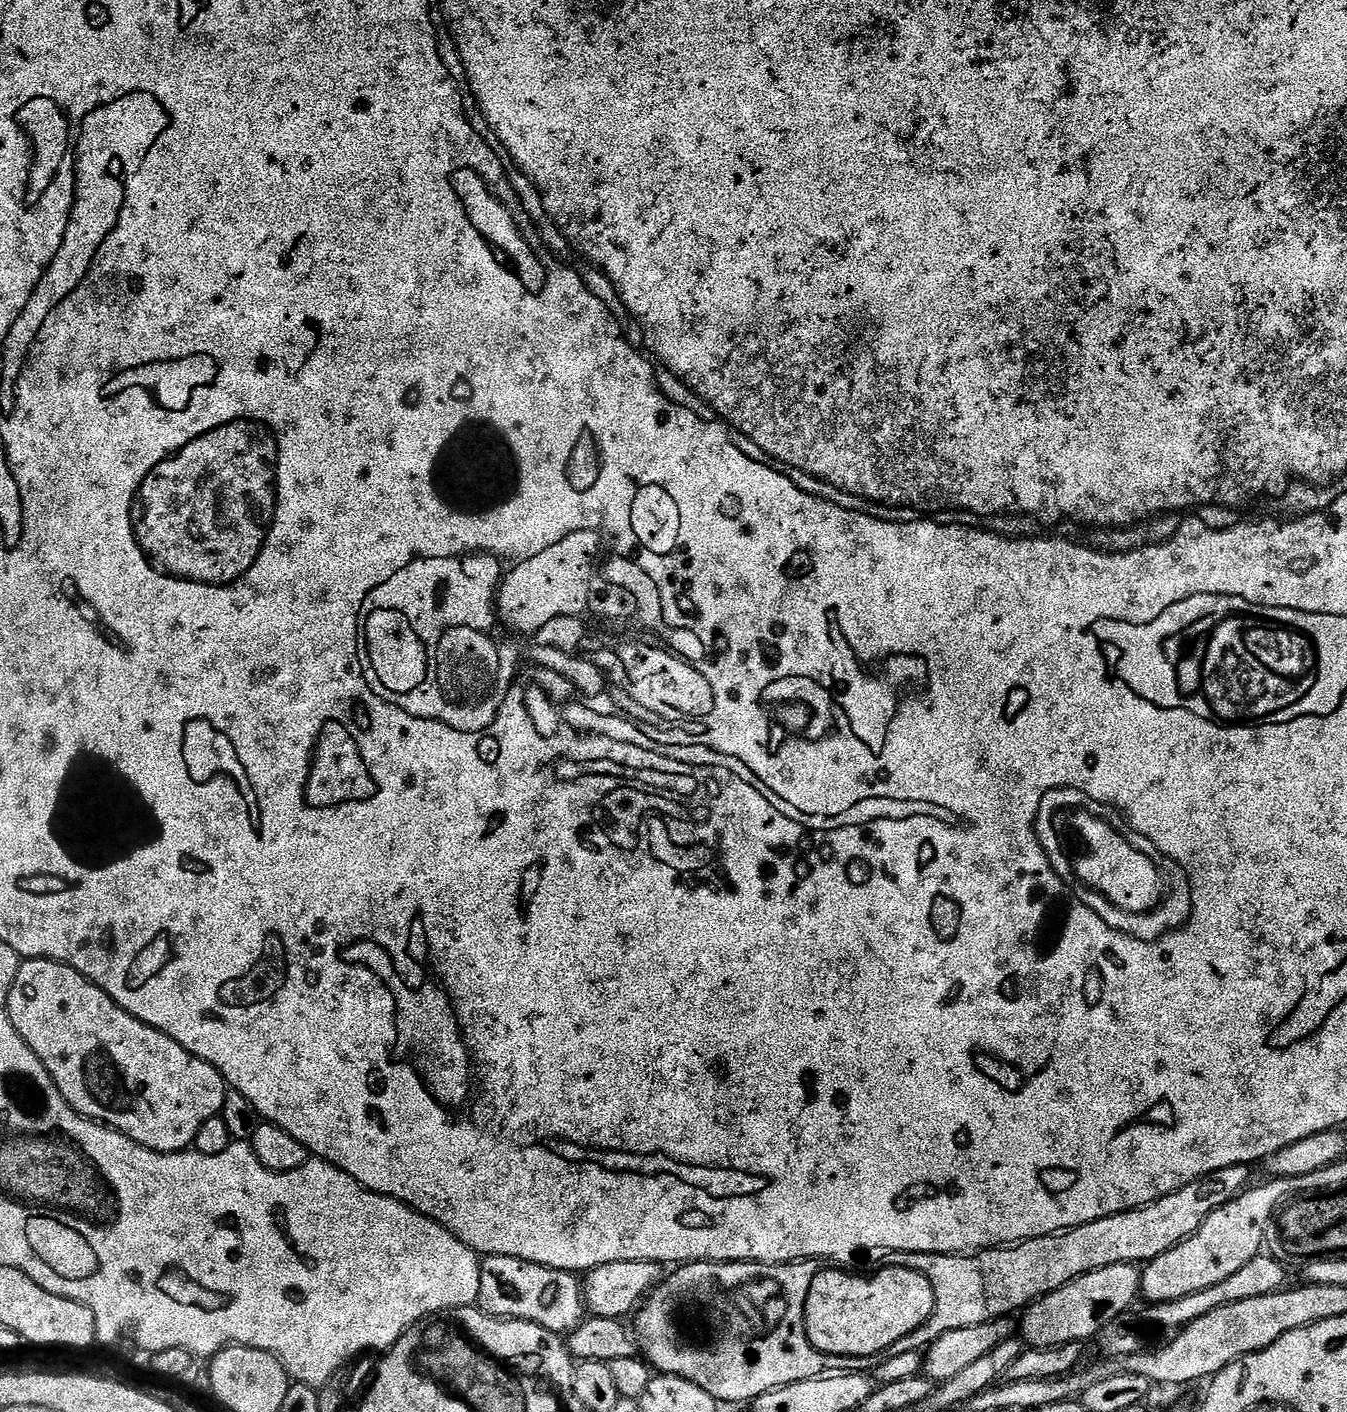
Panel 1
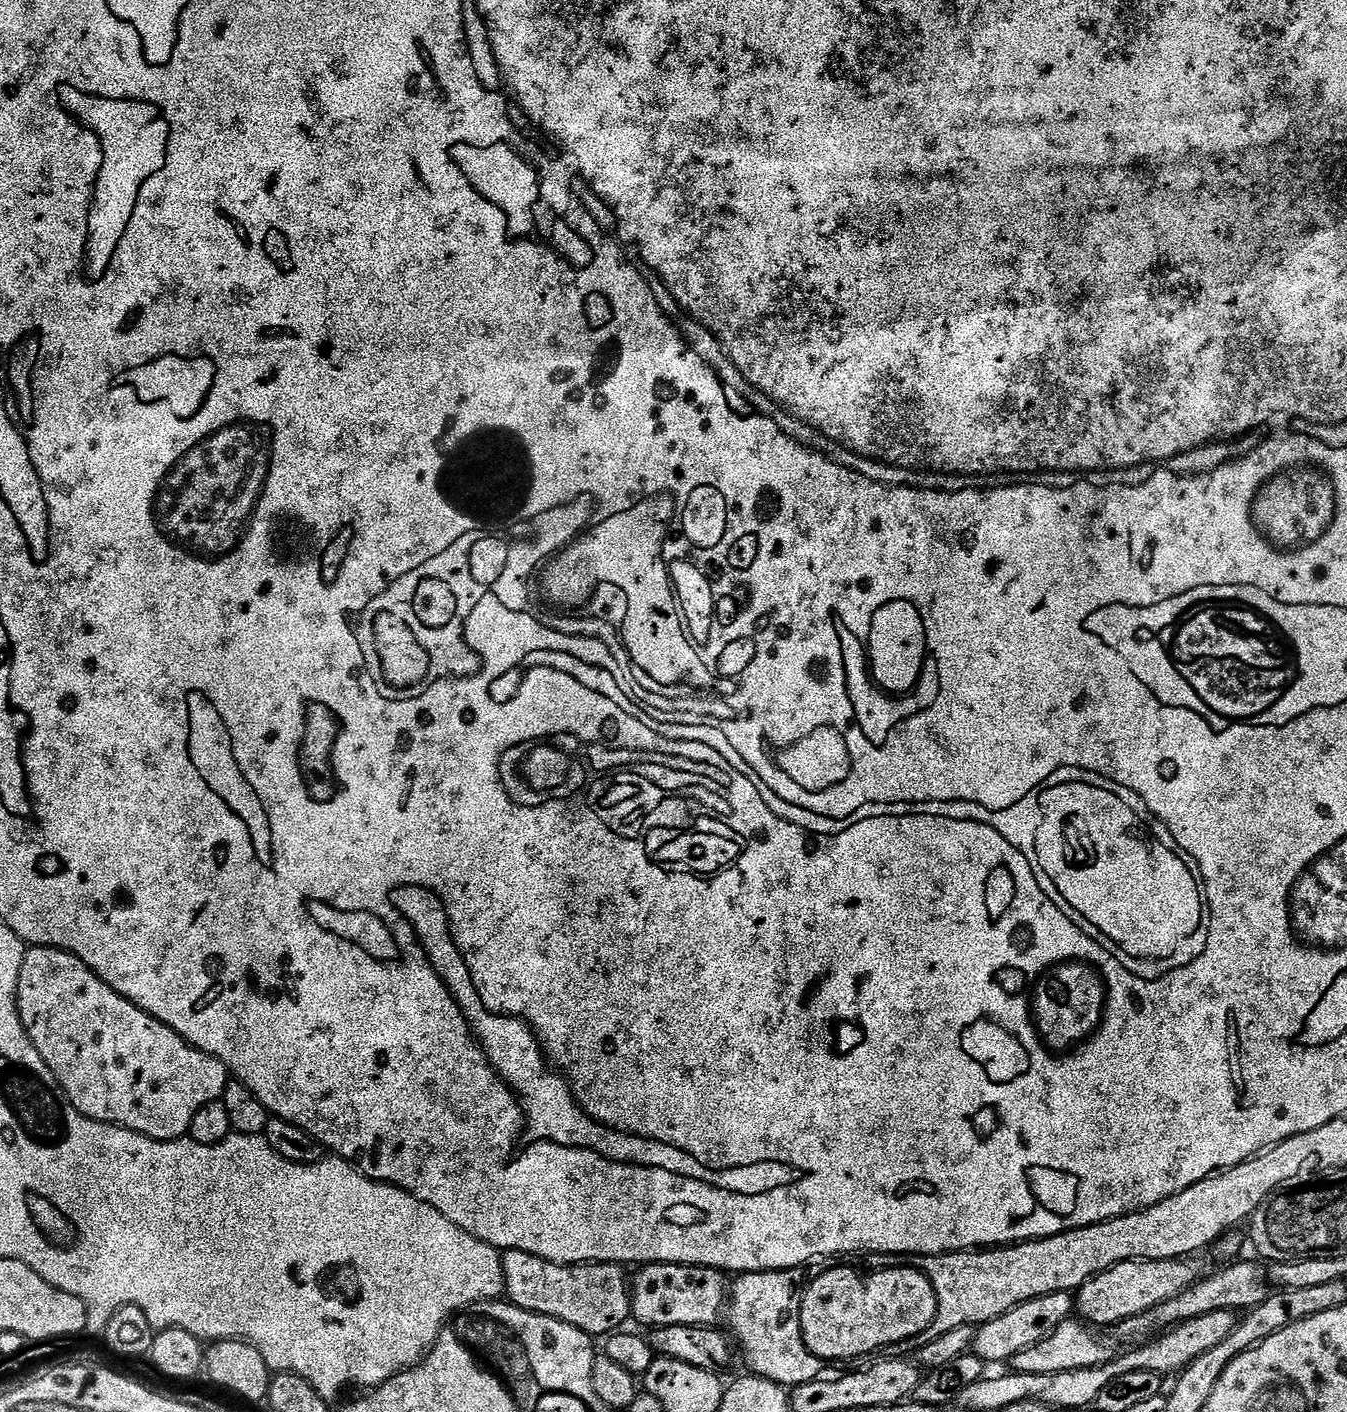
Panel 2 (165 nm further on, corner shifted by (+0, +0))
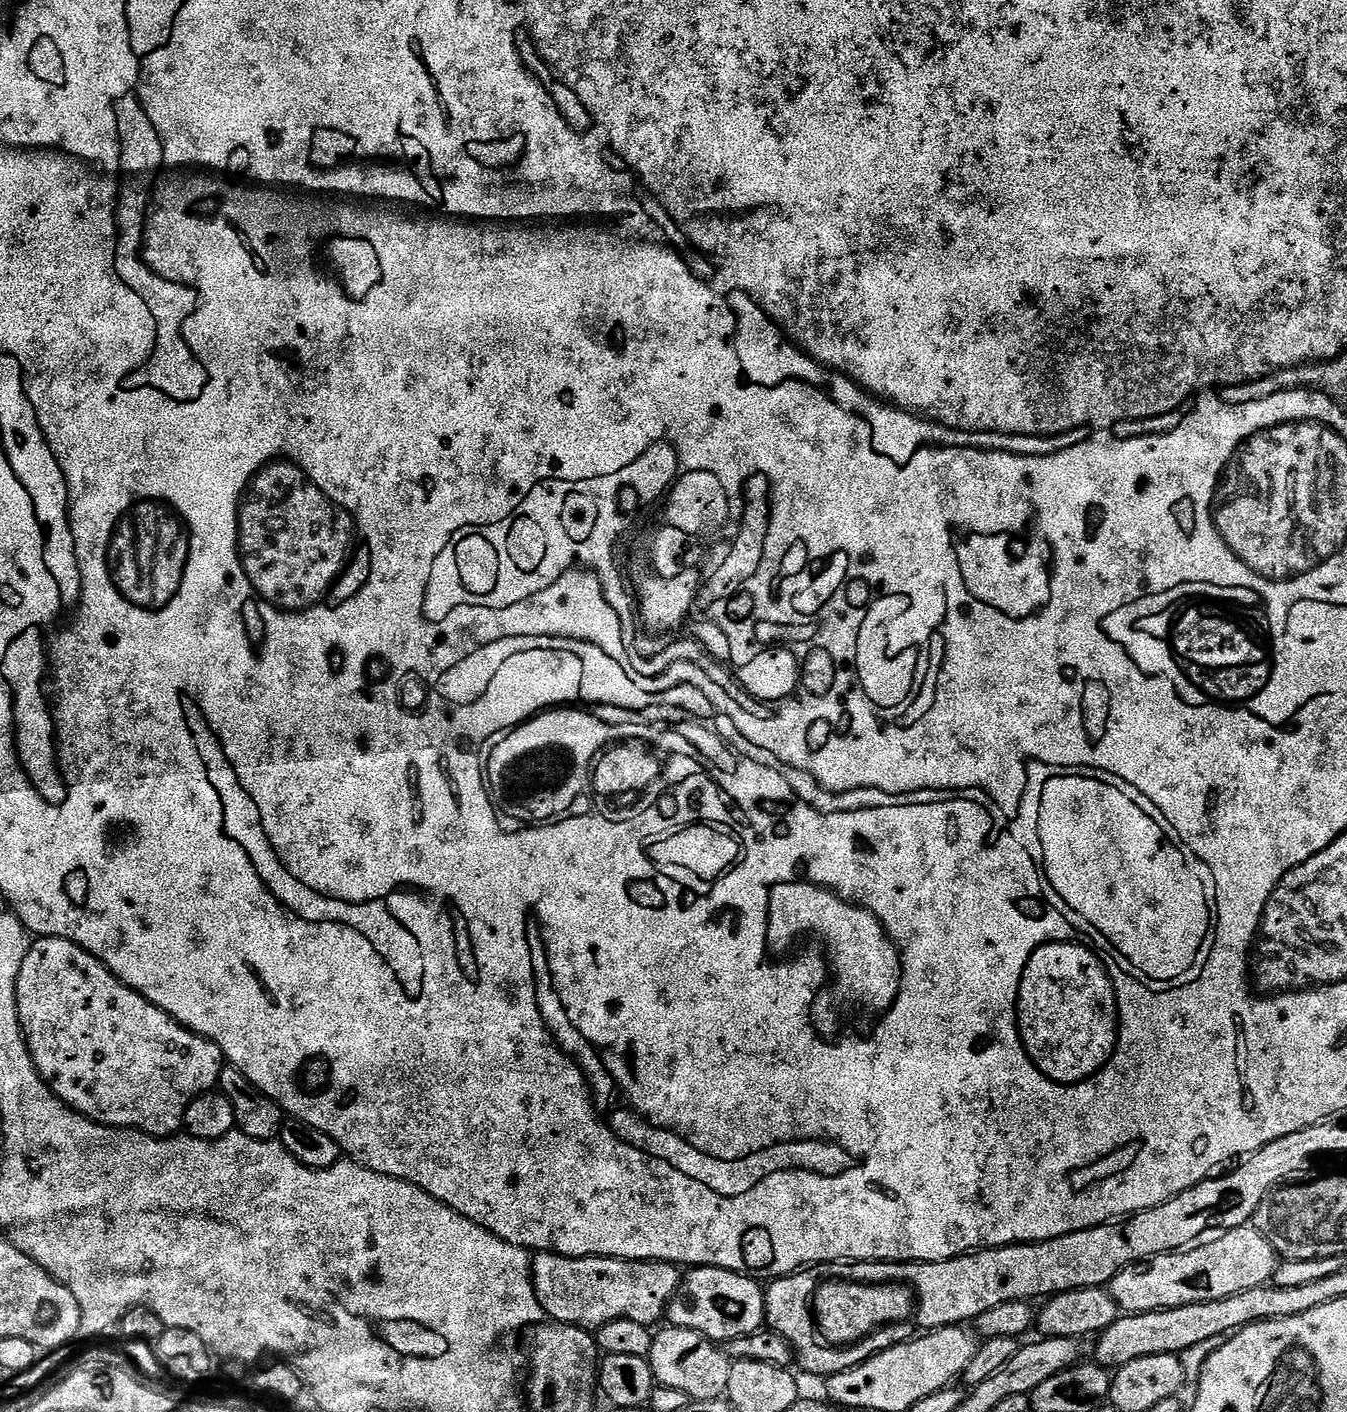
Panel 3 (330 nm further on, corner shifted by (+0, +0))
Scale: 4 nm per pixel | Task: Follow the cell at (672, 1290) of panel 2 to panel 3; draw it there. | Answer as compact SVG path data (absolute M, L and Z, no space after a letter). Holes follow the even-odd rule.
M696 1266L689 1272L692 1273L689 1276L687 1273L683 1277L676 1296L668 1304L666 1320L671 1327L698 1330L698 1334L708 1337L713 1342L727 1342L739 1336L749 1336L765 1327L765 1289L759 1279L746 1276L743 1272L731 1272L725 1268L702 1268Z

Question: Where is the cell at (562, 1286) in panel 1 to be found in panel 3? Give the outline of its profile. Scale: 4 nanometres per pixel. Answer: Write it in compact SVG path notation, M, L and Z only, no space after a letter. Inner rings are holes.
M537 1252L532 1256L532 1281L538 1294L538 1302L549 1321L595 1330L606 1326L606 1322L615 1320L659 1325L665 1319L669 1302L680 1288L682 1272L675 1264L616 1260L612 1256L559 1256L553 1252Z

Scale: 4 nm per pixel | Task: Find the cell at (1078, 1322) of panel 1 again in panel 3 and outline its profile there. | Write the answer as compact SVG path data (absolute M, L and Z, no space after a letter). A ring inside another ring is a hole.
M1254 1226L1227 1229L1204 1243L1183 1252L1168 1252L1164 1256L1153 1256L1151 1260L1126 1266L1110 1285L1112 1297L1121 1313L1161 1312L1164 1308L1214 1302L1242 1294L1242 1290L1254 1290L1254 1286L1268 1284L1276 1275L1276 1252Z

